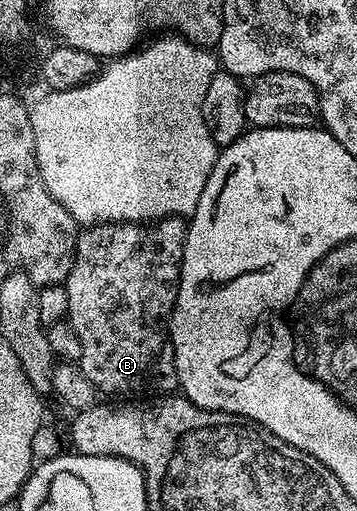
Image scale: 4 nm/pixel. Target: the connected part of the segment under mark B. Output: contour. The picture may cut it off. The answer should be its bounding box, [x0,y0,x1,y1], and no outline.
[66,217,186,396]

